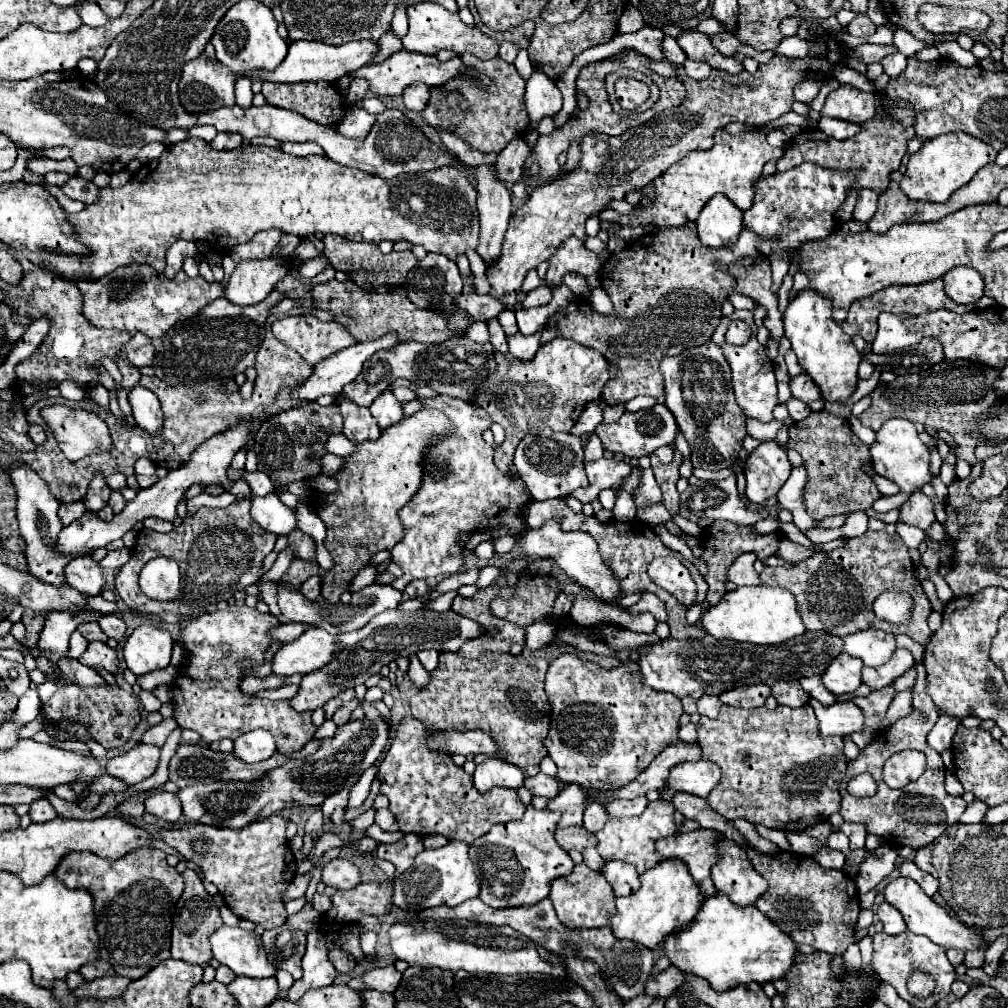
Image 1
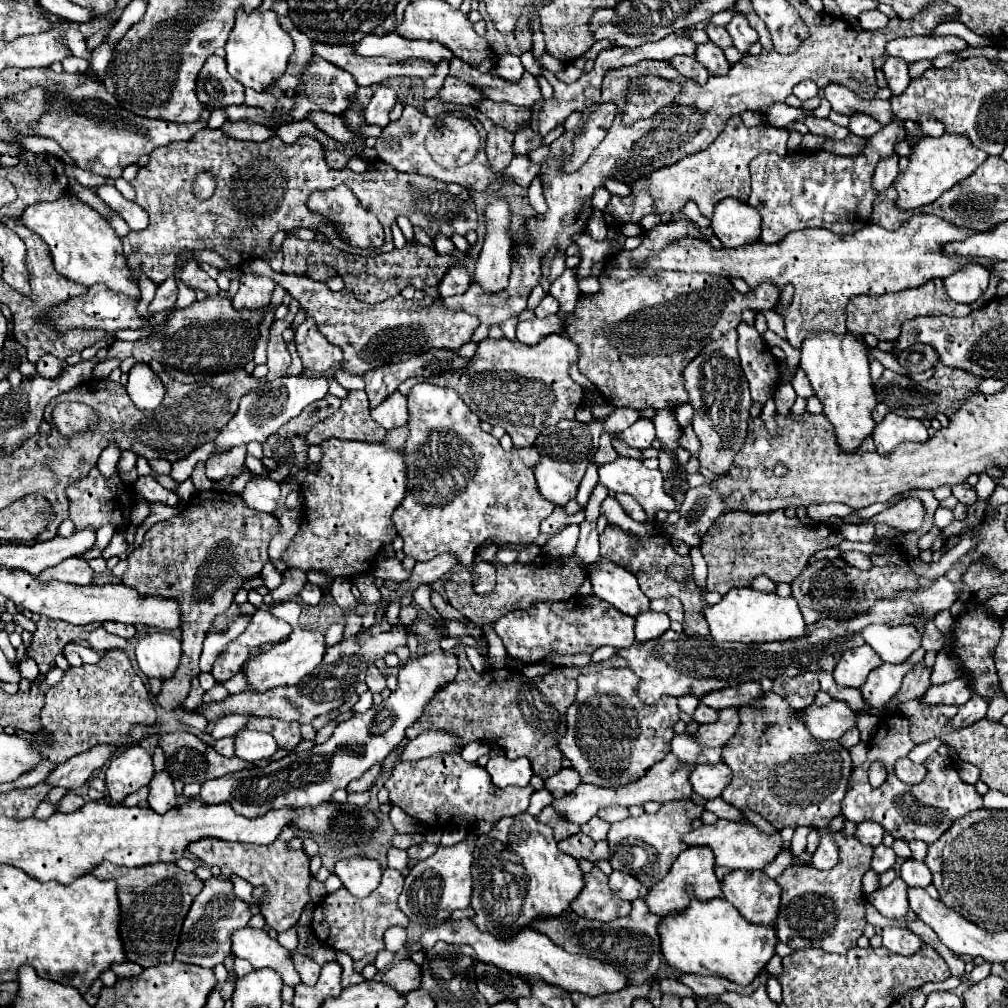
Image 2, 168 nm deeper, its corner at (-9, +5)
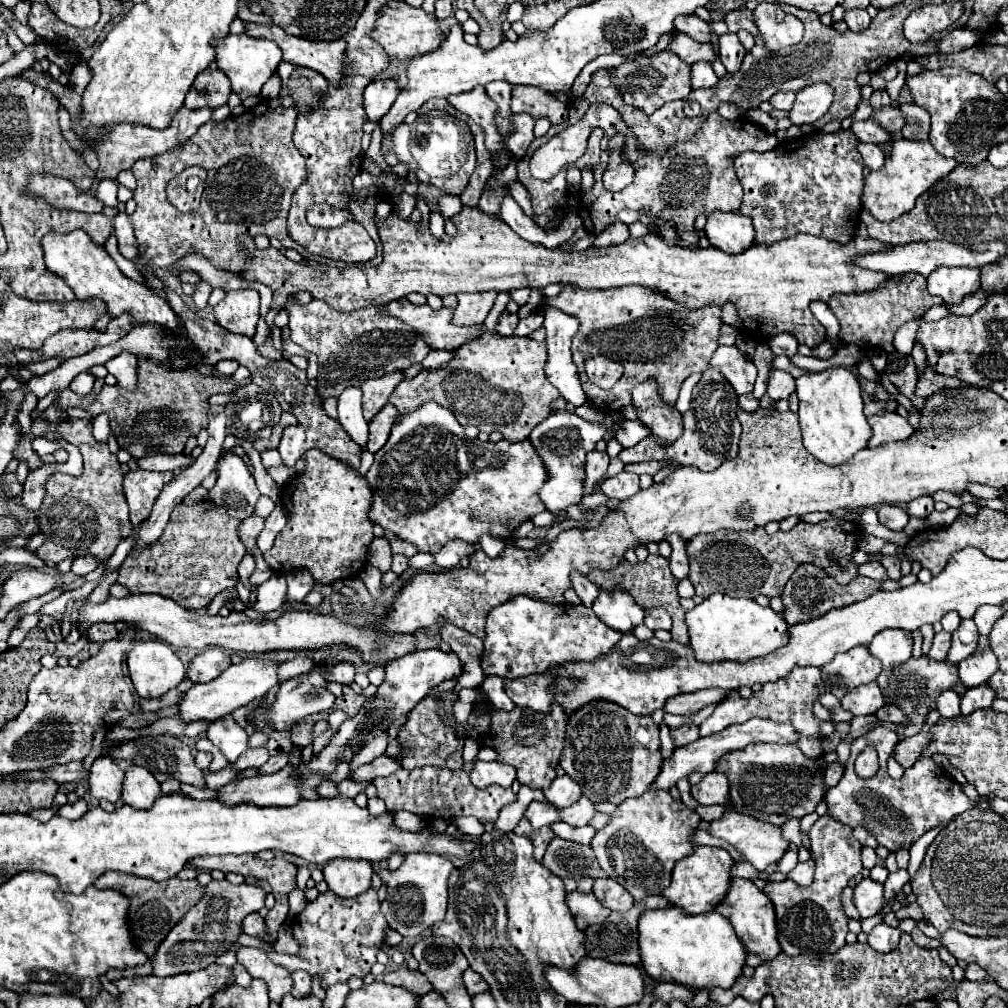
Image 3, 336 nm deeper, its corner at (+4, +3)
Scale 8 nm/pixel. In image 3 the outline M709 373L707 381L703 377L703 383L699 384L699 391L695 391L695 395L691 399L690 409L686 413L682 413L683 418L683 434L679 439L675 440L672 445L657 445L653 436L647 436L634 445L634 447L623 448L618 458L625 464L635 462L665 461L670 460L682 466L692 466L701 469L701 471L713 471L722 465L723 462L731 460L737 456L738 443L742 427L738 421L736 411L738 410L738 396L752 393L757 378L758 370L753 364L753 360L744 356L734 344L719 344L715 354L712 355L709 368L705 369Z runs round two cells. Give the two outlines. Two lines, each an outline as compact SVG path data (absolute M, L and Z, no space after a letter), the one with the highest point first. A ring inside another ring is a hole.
M719 344L709 367L721 371L727 381L731 382L737 396L752 393L758 374L757 367L734 344Z
M715 368L705 369L709 373L707 381L703 377L703 383L699 384L699 391L691 399L690 409L682 413L683 434L675 440L672 445L657 445L653 436L647 436L634 445L634 447L623 448L618 458L625 464L635 462L665 461L670 460L682 466L692 466L701 471L713 471L723 462L737 456L738 443L742 427L738 421L736 411L738 410L738 396L731 382L727 381L721 371Z

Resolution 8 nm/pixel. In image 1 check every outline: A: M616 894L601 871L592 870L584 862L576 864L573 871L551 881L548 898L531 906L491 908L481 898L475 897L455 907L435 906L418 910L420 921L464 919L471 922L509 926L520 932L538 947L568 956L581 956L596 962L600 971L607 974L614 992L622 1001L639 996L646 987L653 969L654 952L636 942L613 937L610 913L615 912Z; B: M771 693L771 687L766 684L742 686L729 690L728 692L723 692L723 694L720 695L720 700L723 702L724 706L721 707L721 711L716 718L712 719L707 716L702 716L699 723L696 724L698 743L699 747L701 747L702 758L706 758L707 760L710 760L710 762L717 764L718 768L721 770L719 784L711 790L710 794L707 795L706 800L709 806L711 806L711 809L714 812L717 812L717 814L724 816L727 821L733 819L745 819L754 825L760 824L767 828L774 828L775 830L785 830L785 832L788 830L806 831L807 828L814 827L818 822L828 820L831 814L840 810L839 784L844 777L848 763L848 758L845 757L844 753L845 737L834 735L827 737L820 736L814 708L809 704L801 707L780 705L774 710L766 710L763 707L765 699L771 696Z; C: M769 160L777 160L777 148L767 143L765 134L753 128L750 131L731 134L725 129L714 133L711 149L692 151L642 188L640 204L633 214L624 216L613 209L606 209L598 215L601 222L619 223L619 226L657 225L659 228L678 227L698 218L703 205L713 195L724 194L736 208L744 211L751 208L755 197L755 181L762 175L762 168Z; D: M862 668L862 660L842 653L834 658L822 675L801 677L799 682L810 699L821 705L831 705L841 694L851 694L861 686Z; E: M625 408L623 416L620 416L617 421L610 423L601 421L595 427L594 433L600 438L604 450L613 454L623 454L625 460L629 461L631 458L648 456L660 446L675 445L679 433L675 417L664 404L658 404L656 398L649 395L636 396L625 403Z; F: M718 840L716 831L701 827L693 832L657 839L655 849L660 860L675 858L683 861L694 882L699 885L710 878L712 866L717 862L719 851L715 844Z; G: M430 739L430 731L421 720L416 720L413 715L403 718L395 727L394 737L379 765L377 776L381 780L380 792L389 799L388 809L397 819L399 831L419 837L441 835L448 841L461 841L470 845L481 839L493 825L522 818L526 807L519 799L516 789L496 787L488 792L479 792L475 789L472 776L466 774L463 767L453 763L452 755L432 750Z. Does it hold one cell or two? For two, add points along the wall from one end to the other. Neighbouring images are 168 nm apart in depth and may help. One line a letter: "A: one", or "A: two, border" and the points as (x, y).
A: two, border (548, 896), (556, 916), (569, 928), (589, 928), (605, 925), (609, 927)
B: two, border (724, 705), (730, 704), (743, 708), (762, 707)
C: one
D: two, border (822, 675), (822, 683), (836, 697)
E: two, border (657, 403), (650, 408), (626, 411)
F: one
G: one

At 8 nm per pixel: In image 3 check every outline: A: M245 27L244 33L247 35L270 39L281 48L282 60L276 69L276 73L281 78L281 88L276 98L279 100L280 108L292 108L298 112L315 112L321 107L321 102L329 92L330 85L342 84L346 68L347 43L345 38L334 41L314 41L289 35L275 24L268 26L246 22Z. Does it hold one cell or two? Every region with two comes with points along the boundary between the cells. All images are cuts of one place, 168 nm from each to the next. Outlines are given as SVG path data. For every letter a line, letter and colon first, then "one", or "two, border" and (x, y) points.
A: two, border (282, 60), (313, 68), (320, 72), (330, 84)

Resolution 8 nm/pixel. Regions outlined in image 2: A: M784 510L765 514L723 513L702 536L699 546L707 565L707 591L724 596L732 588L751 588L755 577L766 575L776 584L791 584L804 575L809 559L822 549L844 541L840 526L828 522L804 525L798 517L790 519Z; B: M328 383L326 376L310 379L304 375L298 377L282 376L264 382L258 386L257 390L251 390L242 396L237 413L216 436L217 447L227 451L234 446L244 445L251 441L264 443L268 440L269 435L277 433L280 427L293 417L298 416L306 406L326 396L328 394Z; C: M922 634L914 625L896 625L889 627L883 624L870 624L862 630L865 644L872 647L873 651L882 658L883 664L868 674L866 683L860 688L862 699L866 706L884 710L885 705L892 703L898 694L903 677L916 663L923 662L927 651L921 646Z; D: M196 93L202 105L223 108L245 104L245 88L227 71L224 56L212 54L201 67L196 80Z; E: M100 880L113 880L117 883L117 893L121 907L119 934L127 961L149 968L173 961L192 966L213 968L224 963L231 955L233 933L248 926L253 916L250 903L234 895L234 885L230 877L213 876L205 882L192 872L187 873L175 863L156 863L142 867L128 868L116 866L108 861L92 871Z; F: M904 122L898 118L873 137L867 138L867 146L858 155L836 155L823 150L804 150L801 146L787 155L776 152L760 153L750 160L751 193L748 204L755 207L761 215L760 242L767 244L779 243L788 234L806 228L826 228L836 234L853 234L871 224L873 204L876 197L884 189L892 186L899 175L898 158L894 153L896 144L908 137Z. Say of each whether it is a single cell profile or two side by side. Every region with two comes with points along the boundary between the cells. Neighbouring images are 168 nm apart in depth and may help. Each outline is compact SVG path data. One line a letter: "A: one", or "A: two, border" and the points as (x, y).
A: one
B: one
C: two, border (920, 645), (903, 662), (895, 664), (883, 663)
D: one
E: two, border (205, 882), (187, 910), (179, 939), (175, 946), (174, 960)
F: two, border (893, 153), (882, 158), (874, 169), (872, 187), (879, 193)

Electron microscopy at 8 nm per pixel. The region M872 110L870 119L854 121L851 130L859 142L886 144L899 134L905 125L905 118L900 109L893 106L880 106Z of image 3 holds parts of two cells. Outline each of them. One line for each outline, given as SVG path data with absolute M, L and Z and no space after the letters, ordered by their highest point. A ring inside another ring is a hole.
M880 106L877 109L872 109L871 120L875 121L876 125L885 129L893 136L899 134L903 125L905 125L905 118L901 114L900 109L893 106Z
M871 118L864 121L854 121L851 130L859 139L859 142L875 143L877 145L886 144L894 137L879 125L876 125Z

